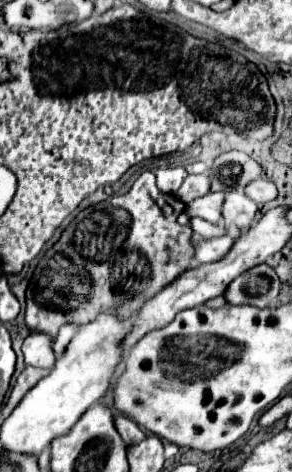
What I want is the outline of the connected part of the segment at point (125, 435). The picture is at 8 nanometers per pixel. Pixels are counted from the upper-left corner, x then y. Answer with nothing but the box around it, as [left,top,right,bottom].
[116,416,148,446]

